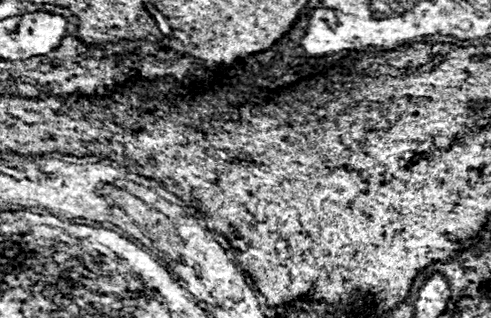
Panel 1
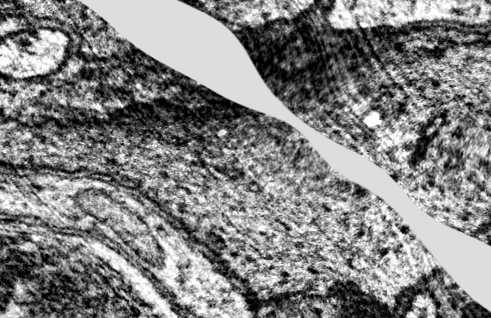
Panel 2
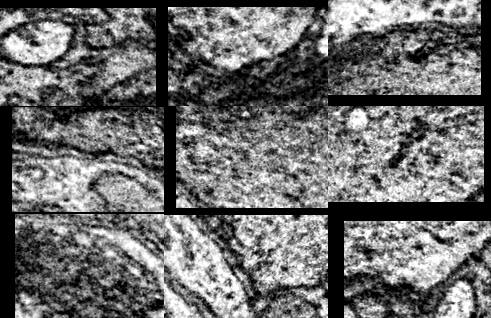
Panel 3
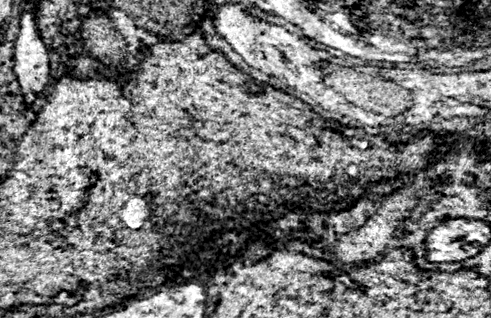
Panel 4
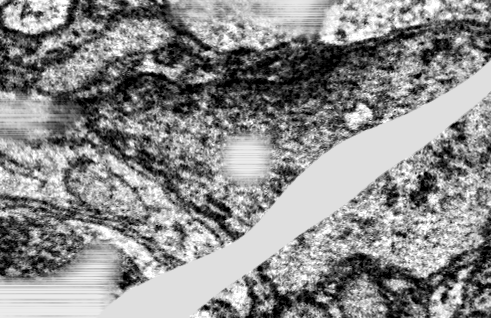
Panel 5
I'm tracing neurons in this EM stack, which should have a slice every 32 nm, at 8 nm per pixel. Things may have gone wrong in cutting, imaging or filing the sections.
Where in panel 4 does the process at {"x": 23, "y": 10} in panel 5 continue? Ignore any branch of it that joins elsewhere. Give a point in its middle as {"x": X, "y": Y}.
{"x": 457, "y": 238}

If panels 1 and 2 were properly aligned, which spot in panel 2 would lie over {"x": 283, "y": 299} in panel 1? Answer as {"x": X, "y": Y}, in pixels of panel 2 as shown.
{"x": 276, "y": 297}

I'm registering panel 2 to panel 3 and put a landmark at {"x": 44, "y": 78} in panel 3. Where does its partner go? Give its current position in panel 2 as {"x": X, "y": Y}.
{"x": 45, "y": 93}

